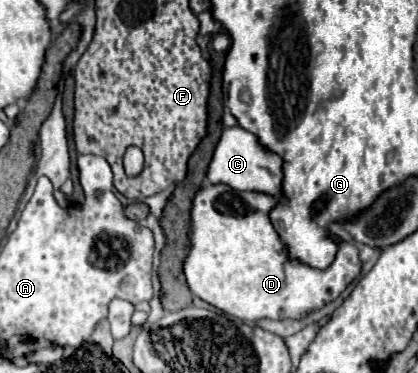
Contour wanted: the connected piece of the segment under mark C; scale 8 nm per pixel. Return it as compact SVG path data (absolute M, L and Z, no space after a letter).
M240 126L224 128L212 162L208 166L206 178L212 184L226 184L234 190L254 190L254 192L264 192L272 196L280 196L280 184L282 184L282 160L276 154L270 154L266 148L258 146L258 140L254 134Z

